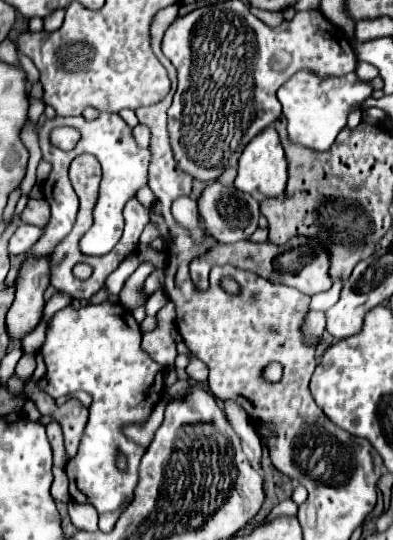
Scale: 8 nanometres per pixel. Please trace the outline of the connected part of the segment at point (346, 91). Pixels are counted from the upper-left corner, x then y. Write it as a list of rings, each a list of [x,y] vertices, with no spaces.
[[[309,69],[297,71],[289,77],[277,91],[283,105],[283,115],[287,117],[289,141],[303,145],[313,151],[329,151],[339,131],[347,125],[347,117],[353,111],[361,111],[363,103],[373,95],[373,87],[359,79],[355,71],[339,77],[319,77]]]

